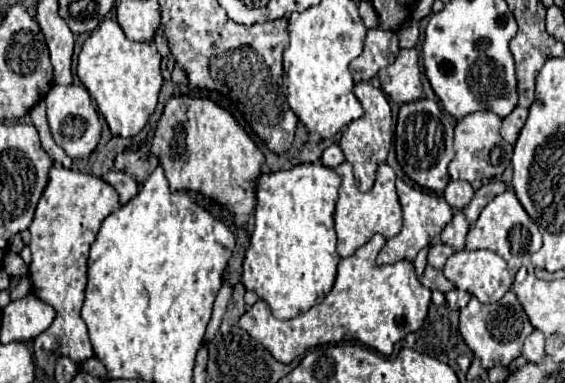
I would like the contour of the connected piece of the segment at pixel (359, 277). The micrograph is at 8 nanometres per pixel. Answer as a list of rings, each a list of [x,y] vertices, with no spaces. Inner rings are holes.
[[[375,235],[351,257],[341,259],[333,289],[325,295],[321,303],[297,315],[295,319],[275,319],[269,305],[259,299],[241,315],[239,327],[245,329],[255,341],[259,341],[279,363],[291,363],[315,345],[351,339],[361,341],[383,355],[391,355],[397,341],[423,325],[423,319],[431,305],[431,291],[419,283],[411,261],[399,261],[379,267],[375,259],[383,245],[385,239],[381,235]]]

